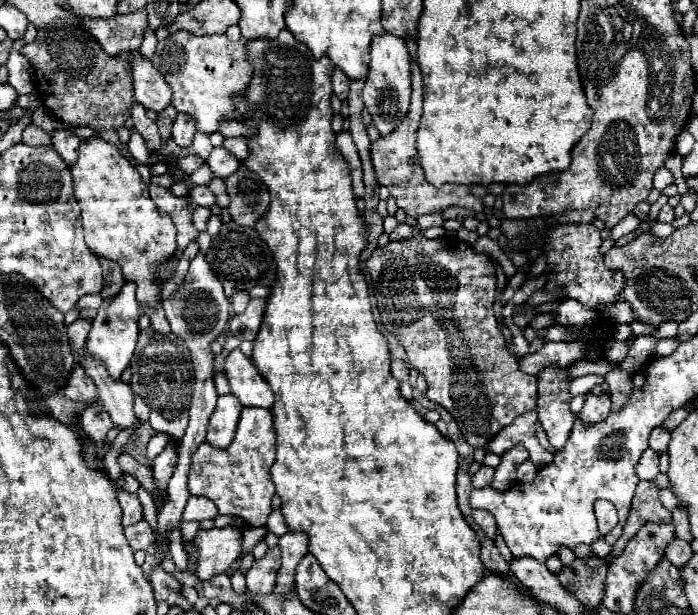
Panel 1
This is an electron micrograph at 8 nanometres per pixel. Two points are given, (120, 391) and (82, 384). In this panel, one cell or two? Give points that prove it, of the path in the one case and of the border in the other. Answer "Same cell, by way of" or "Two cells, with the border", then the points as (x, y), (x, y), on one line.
Two cells, with the border (77, 363), (83, 368), (86, 376), (89, 376), (94, 381), (99, 394), (98, 402)

